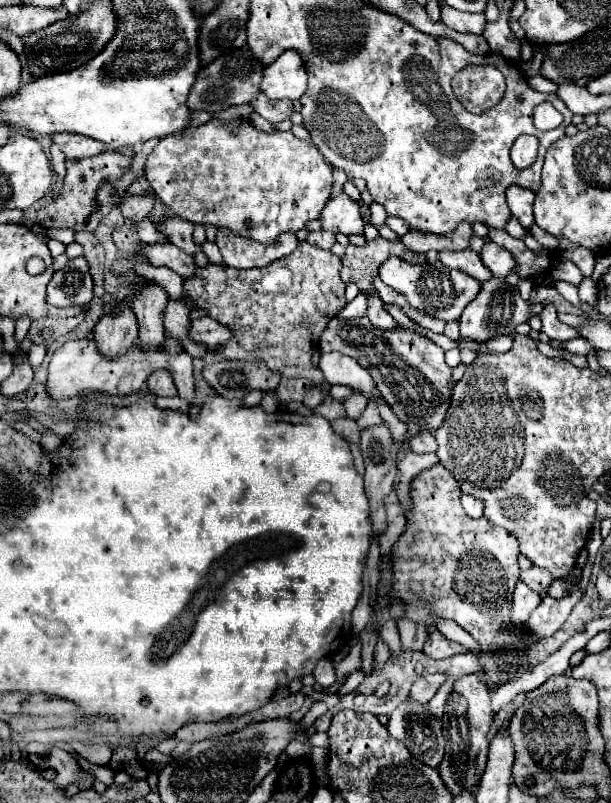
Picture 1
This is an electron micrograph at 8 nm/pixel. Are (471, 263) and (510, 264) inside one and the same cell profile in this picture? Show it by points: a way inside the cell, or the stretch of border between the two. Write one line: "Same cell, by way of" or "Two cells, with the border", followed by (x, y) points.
Two cells, with the border (479, 253), (480, 257), (482, 258), (482, 261), (484, 262), (484, 265), (488, 267), (490, 271), (492, 271), (495, 278)

